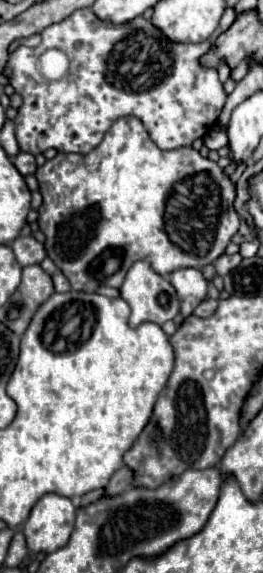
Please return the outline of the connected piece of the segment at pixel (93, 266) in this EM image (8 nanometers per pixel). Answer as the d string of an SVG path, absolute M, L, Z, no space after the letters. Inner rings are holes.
M126 116L120 118L118 122L114 122L114 126L106 132L104 140L88 154L56 154L52 160L46 160L44 166L40 166L36 170L36 180L40 184L40 194L44 198L40 210L38 210L38 226L44 232L46 240L44 240L44 250L48 254L48 258L58 266L58 270L70 280L72 290L80 290L80 292L96 292L100 286L112 286L112 288L120 288L124 282L126 272L130 270L130 266L138 260L148 262L152 266L152 270L156 274L172 274L174 270L180 268L198 268L202 270L204 266L212 264L218 256L224 254L226 246L230 244L232 236L238 232L240 226L240 218L234 212L234 184L230 182L228 176L222 174L222 168L208 160L202 158L194 148L176 148L176 150L160 150L154 142L150 142L150 136L146 134L142 122L138 122L138 118L134 116Z

